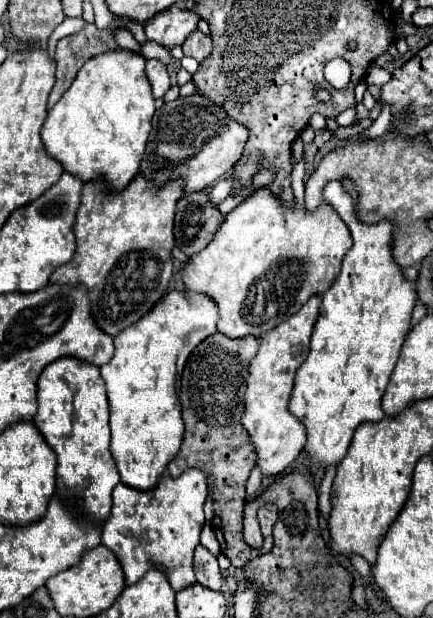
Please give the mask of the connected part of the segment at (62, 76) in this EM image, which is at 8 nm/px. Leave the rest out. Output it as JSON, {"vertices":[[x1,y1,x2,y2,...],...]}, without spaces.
{"vertices":[[123,17,119,25,111,25,107,29,97,29,95,23,89,23,79,33,69,35,57,43,57,53,55,53,57,71,55,71,55,87,49,95,49,109,71,87,73,79,77,77,79,69,87,59,95,57,95,53,99,51,119,49,115,41,115,31,123,29,125,21,127,19]]}

